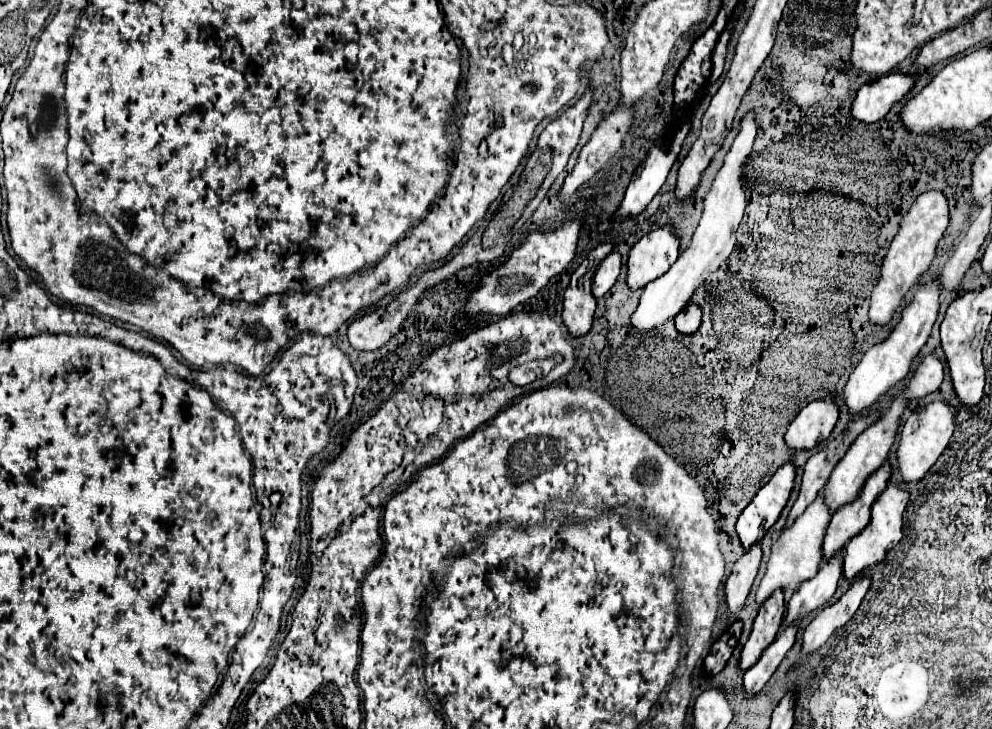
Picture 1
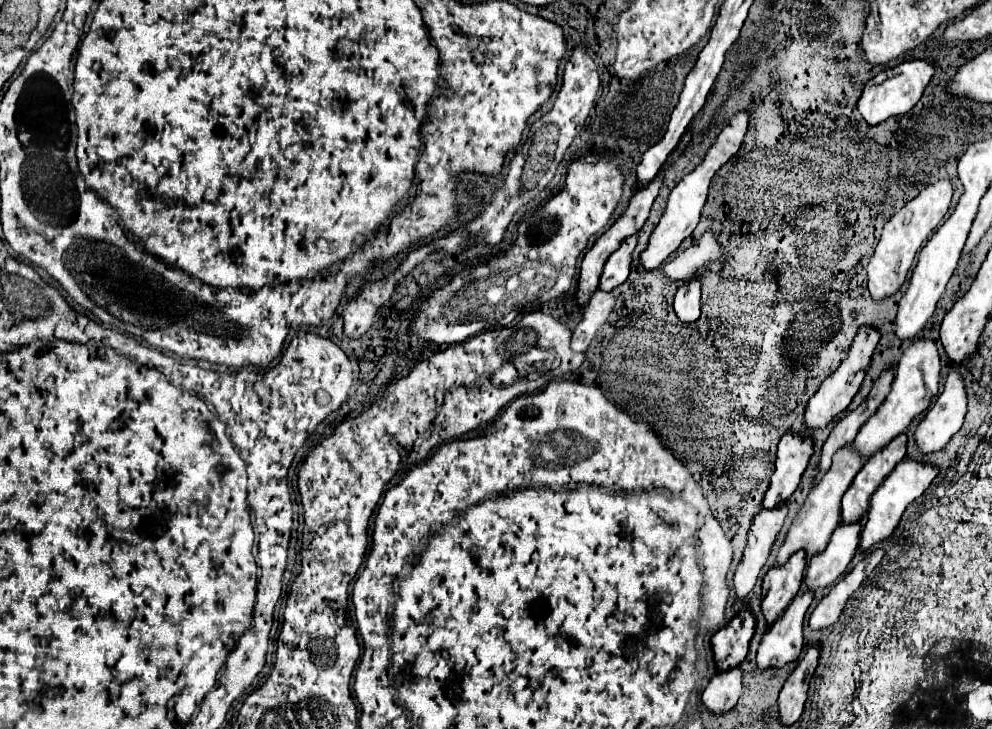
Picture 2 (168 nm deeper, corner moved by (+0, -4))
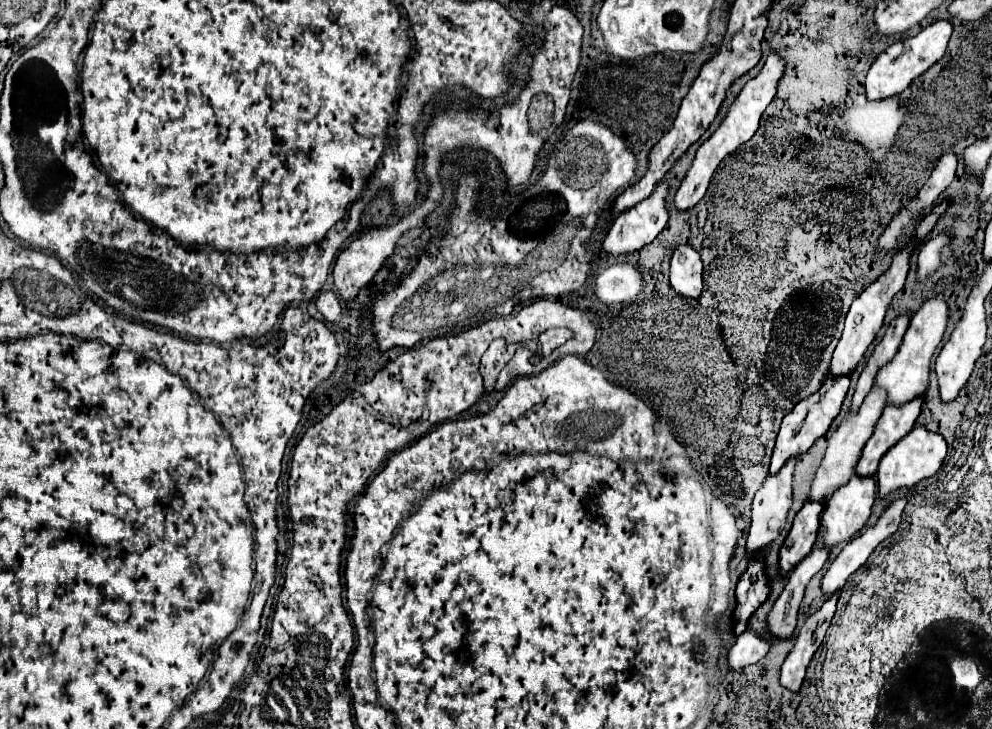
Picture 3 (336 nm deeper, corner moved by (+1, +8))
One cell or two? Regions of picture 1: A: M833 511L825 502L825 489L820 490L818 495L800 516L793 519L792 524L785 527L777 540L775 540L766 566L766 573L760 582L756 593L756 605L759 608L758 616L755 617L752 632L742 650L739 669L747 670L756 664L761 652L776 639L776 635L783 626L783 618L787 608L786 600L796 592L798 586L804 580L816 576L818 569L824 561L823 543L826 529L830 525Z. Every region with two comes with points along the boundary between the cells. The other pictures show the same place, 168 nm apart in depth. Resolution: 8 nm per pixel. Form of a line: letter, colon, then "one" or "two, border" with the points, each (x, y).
A: two, border (786, 599), (783, 592), (777, 588), (759, 607)

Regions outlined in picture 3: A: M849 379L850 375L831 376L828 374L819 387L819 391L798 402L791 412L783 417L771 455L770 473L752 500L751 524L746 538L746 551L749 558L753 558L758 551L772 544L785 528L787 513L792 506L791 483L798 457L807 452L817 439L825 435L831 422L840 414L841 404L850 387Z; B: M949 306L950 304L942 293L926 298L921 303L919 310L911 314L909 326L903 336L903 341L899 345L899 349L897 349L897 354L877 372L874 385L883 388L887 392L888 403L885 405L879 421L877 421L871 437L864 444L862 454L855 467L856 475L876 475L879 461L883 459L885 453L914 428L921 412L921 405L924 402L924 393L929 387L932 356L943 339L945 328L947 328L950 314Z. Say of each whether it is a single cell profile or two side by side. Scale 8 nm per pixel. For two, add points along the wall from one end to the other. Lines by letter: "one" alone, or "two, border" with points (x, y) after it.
A: two, border (797, 457), (792, 456), (778, 470), (770, 473)
B: two, border (923, 395), (917, 395), (904, 403), (888, 403)

